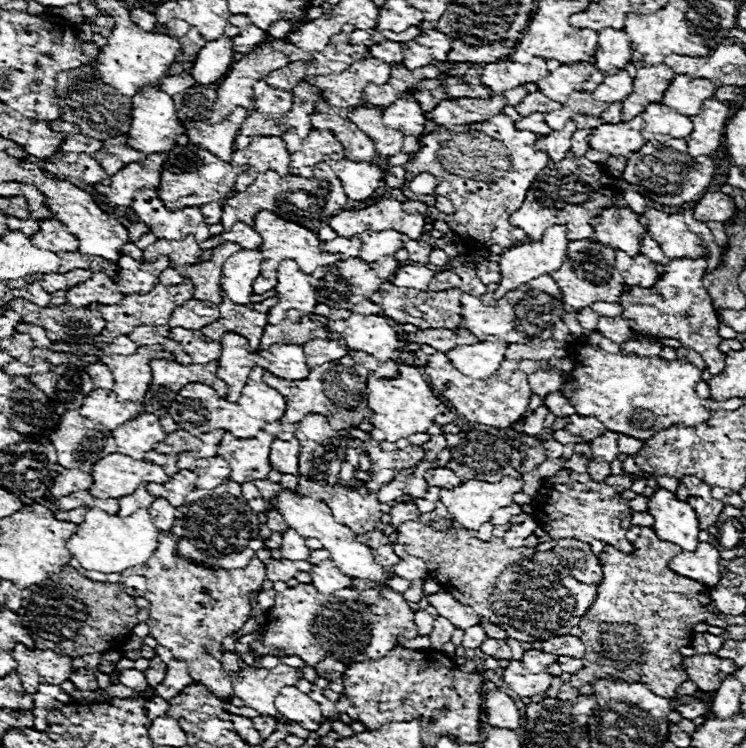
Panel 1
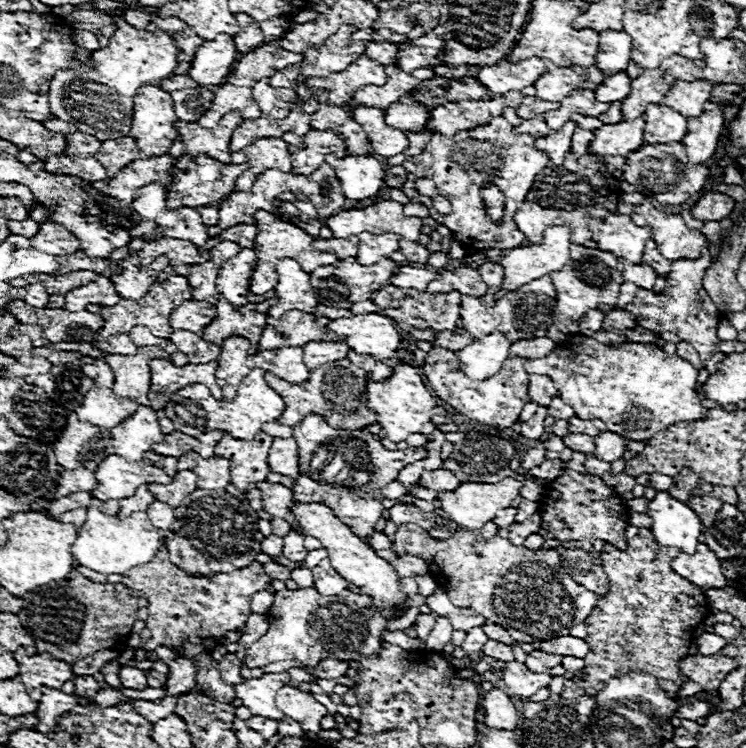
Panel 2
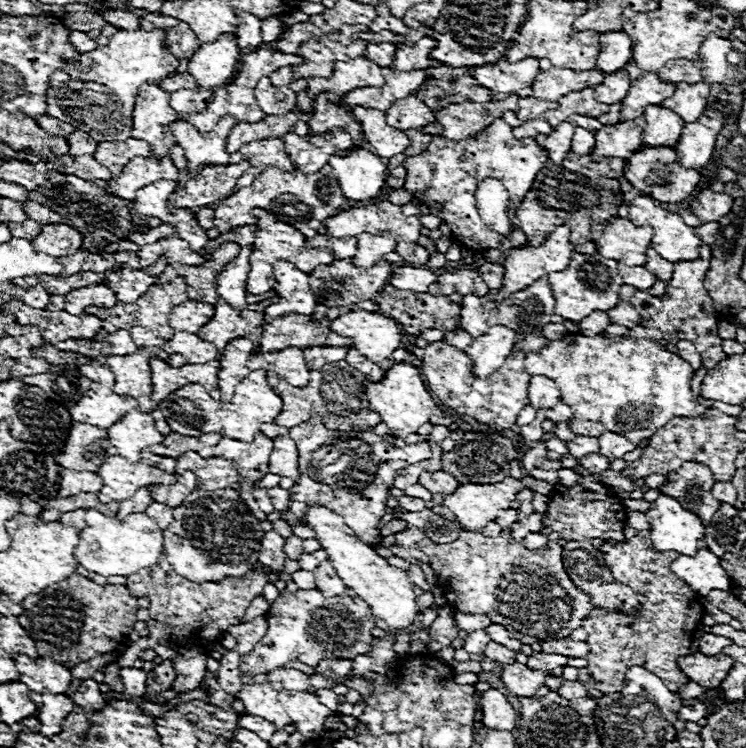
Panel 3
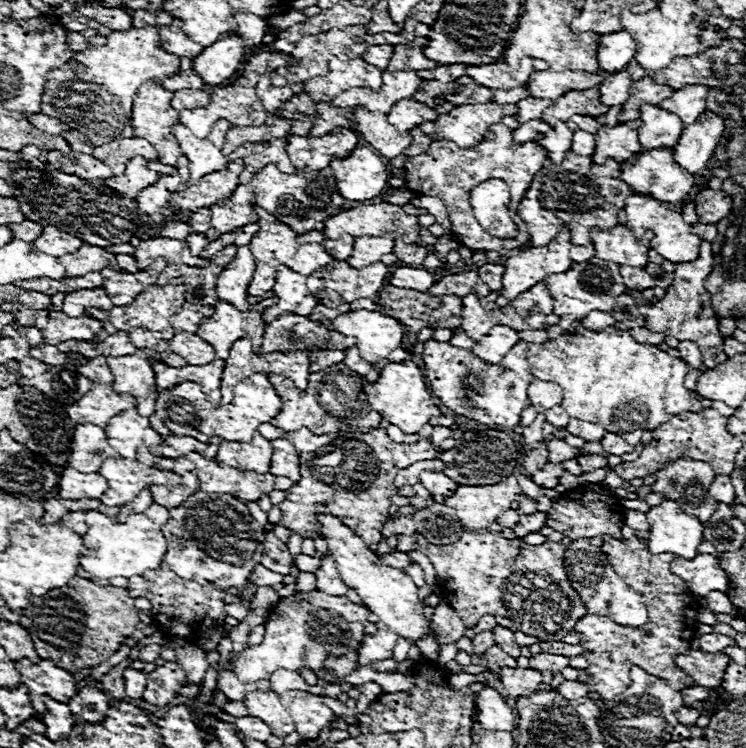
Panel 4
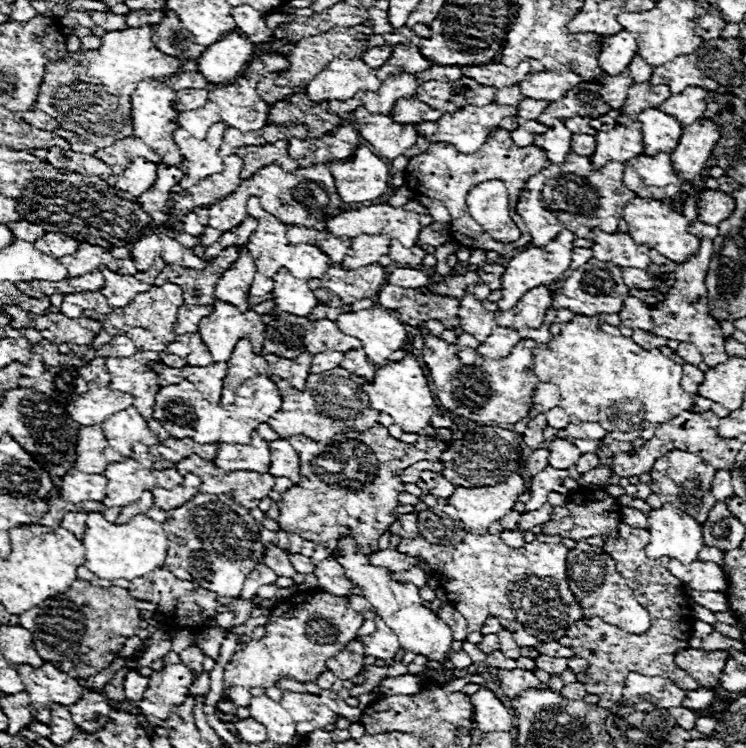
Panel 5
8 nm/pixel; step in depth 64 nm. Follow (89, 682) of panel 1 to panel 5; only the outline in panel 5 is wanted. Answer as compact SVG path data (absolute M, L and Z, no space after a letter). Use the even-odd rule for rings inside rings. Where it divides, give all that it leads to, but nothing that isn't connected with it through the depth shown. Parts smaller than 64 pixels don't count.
M86 690L82 700L70 706L74 724L84 732L96 732L98 728L104 728L104 724L110 720L110 712L112 706L108 704L108 698L92 690Z

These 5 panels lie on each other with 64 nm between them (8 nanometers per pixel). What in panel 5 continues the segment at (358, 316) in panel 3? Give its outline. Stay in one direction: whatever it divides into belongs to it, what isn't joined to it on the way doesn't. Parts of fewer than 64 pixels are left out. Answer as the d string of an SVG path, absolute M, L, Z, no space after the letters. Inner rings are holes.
M370 308L340 314L336 324L342 332L362 342L362 350L372 364L388 360L390 354L400 350L406 342L406 326L388 310Z

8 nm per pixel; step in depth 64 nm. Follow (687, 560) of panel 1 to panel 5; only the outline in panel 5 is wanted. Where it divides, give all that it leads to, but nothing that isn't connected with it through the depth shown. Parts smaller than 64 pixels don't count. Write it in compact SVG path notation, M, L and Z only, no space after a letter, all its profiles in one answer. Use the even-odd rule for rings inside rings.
M670 560L668 570L682 580L686 588L698 590L698 592L724 592L728 586L728 580L722 574L722 568L714 562L692 562L682 564L678 560Z

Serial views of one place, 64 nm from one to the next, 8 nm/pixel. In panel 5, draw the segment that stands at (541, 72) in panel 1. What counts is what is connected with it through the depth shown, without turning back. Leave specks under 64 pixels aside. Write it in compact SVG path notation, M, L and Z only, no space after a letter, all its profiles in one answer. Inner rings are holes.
M522 60L518 64L516 70L510 70L502 64L480 64L480 66L464 66L462 68L462 74L466 78L472 78L476 80L478 84L484 84L484 86L496 86L496 88L502 88L502 86L514 86L514 84L520 84L522 78L530 72L530 64L528 60Z

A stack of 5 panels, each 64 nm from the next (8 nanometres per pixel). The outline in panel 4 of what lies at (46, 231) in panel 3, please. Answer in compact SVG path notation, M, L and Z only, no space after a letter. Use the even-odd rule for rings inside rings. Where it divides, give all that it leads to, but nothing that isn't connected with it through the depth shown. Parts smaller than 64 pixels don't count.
M46 226L42 236L38 236L34 240L34 246L44 252L44 254L50 254L50 256L62 256L62 254L74 254L80 246L82 246L82 240L72 236L72 234L66 234L66 232L60 232L58 228L54 226Z

